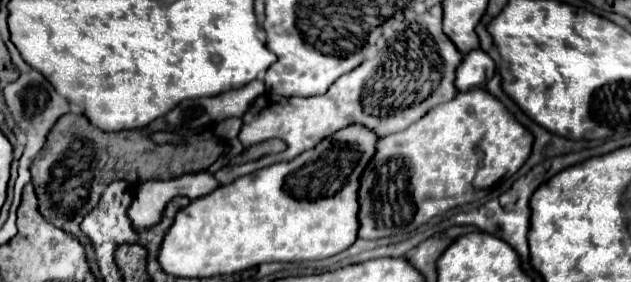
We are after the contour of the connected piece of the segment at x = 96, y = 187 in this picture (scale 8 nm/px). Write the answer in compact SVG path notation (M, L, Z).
M64 114L48 134L46 146L40 156L36 156L30 172L32 184L40 200L42 216L56 228L76 234L82 218L96 208L104 188L114 180L128 180L130 184L158 178L178 178L182 174L208 170L220 154L226 150L228 142L220 138L214 130L204 130L196 140L186 138L186 146L156 146L148 136L154 130L160 130L162 120L156 120L138 130L124 132L104 132L94 128L82 114Z

